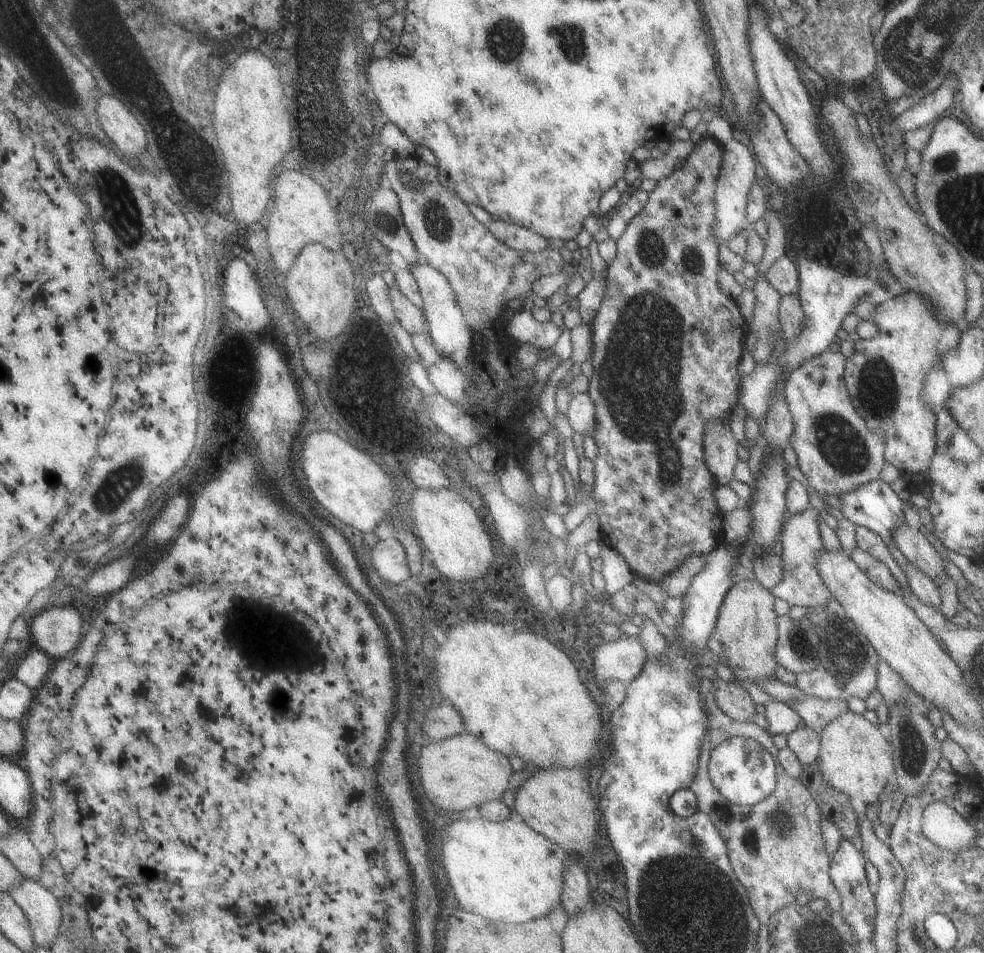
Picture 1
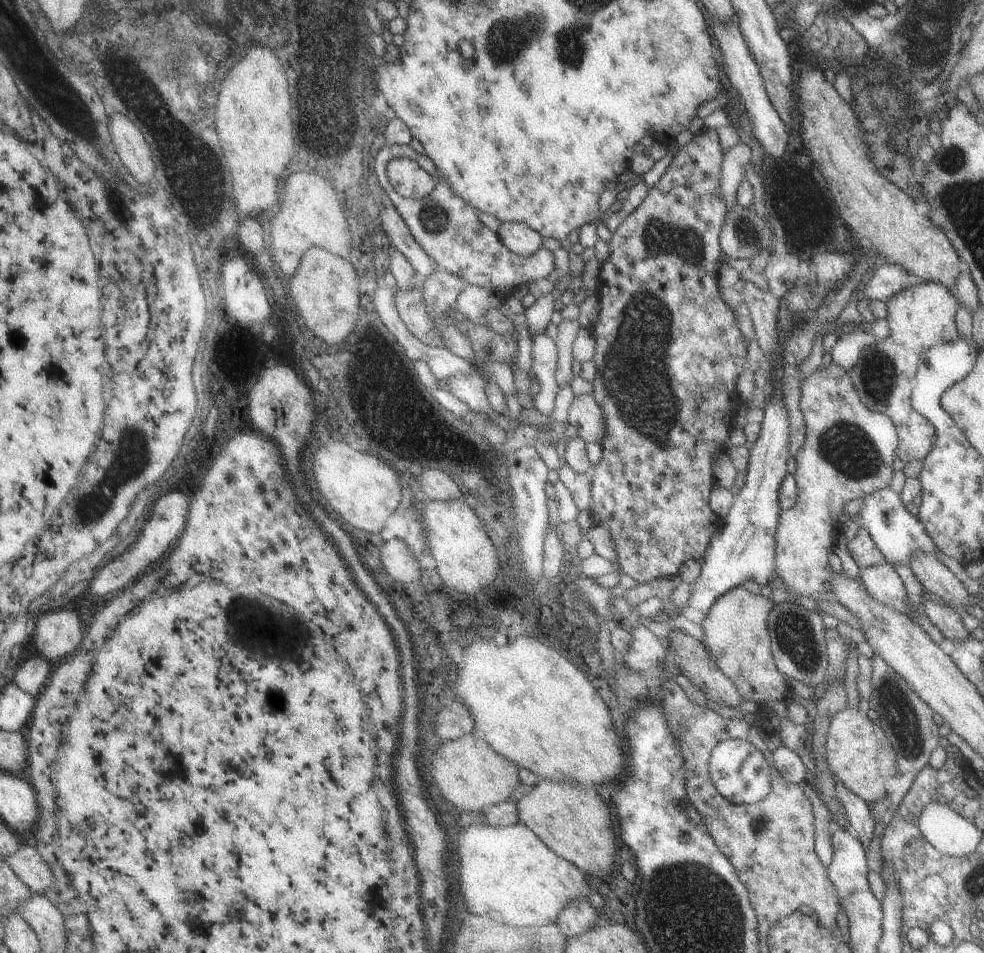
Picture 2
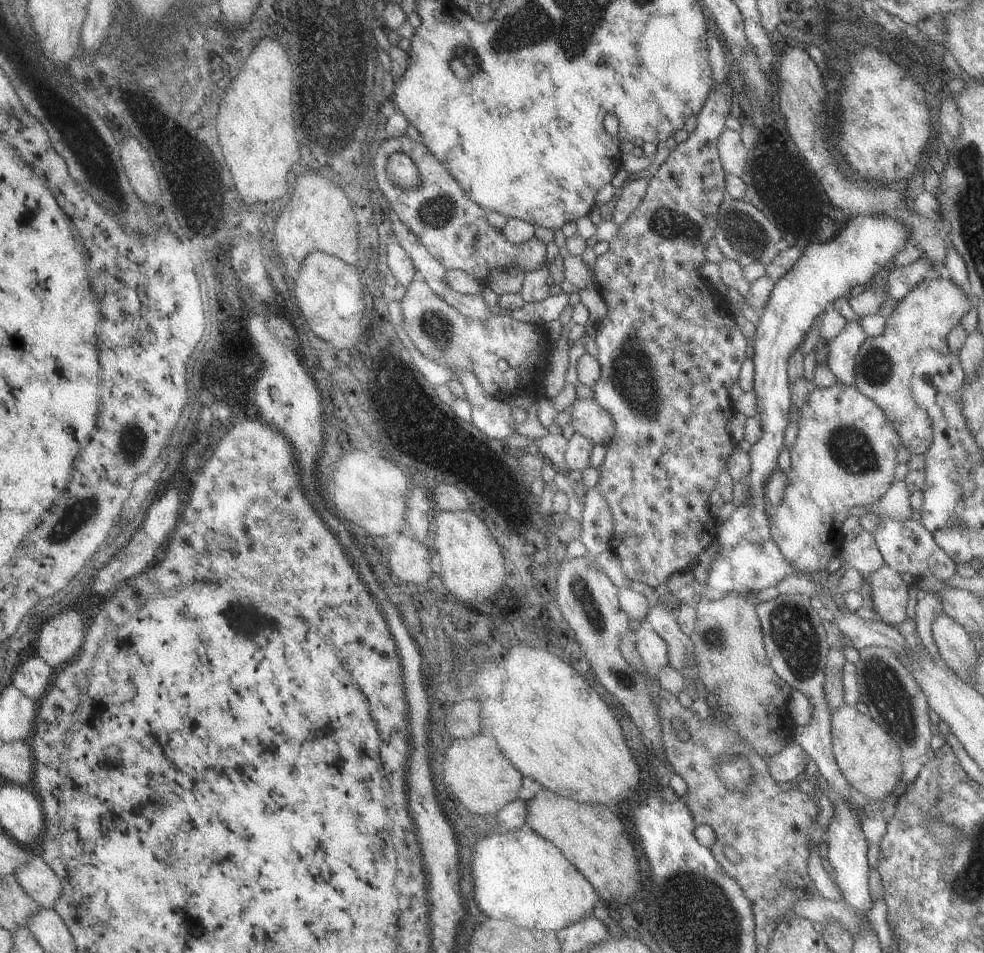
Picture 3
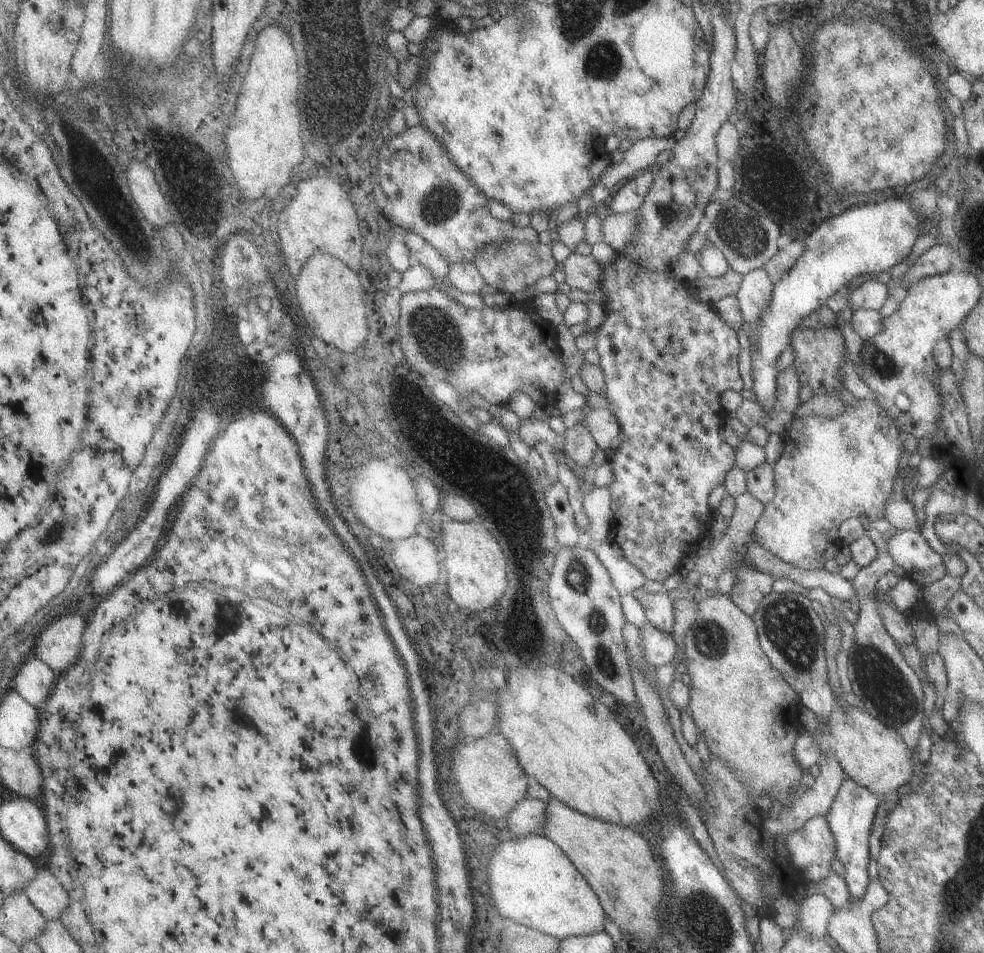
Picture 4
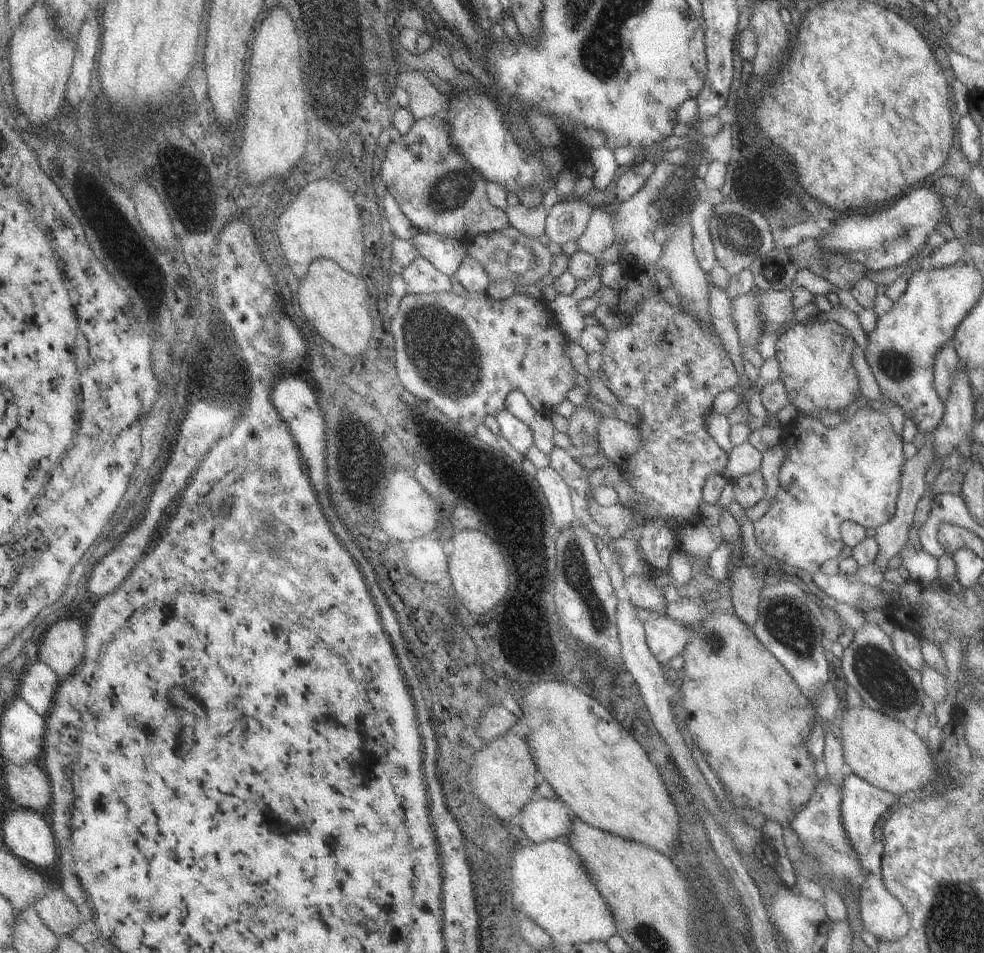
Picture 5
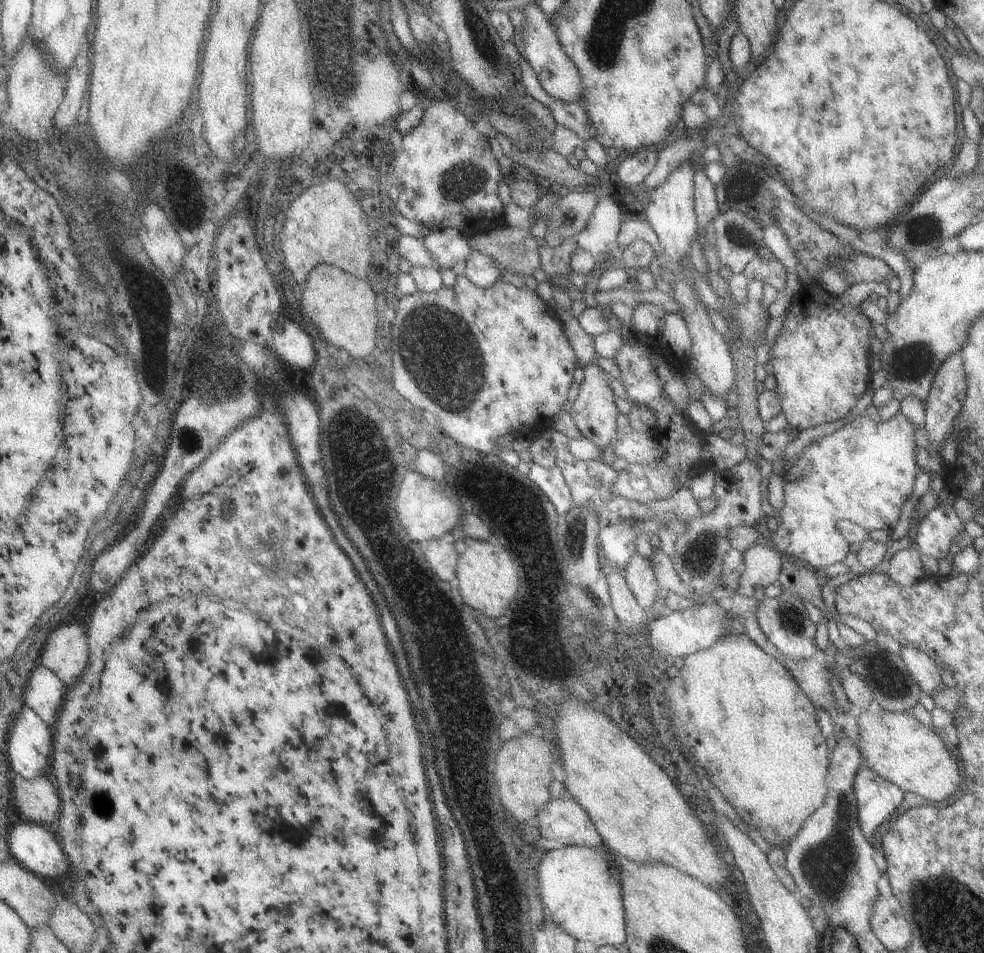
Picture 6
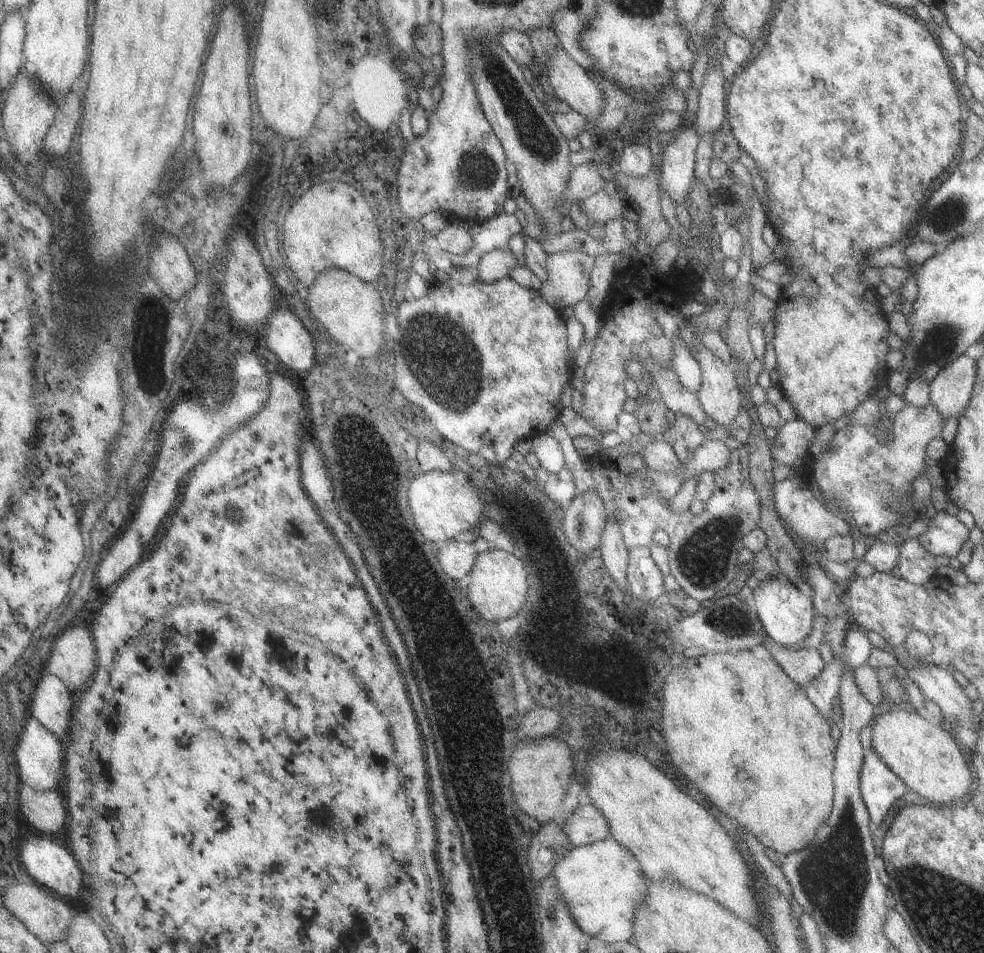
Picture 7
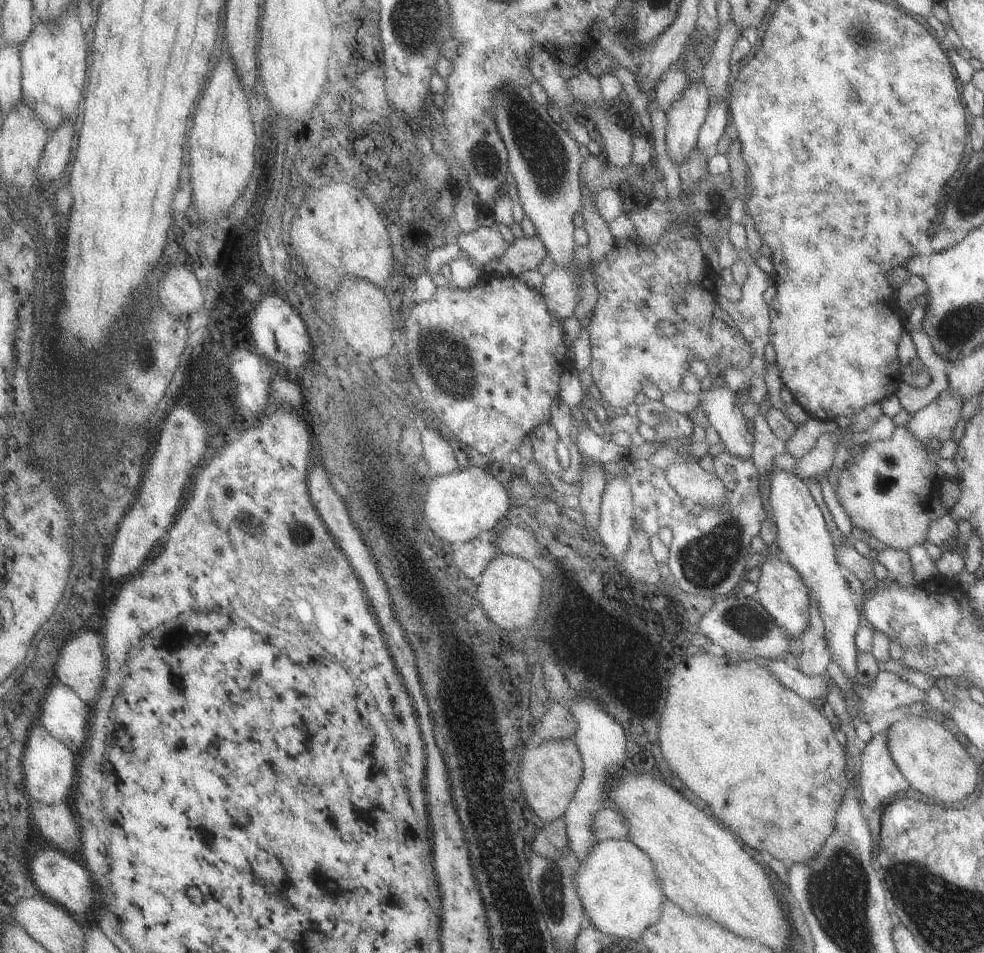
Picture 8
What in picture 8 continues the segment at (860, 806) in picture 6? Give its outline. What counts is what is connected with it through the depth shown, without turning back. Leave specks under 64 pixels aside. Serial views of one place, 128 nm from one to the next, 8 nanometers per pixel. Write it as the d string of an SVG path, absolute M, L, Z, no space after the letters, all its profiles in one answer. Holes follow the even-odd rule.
M886 730L873 734L867 743L861 744L860 795L867 813L880 808L886 798L901 796L909 784L894 764L888 750Z

